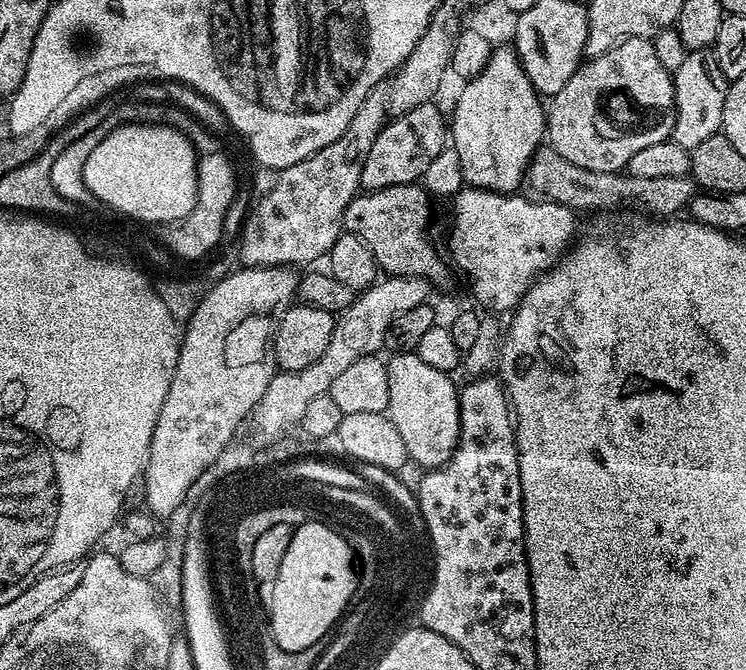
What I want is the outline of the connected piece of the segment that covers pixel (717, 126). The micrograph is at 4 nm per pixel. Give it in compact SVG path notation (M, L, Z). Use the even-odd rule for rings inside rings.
M697 48L689 51L686 62L678 66L674 74L676 85L676 121L671 139L678 146L689 150L696 148L698 142L706 142L706 138L717 135L722 129L722 106L726 106L726 94L729 81L722 74L722 66L718 66L715 51Z

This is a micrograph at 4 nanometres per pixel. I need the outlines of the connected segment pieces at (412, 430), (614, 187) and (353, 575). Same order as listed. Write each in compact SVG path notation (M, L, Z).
M404 350L396 356L393 360L387 361L388 365L388 377L390 378L390 402L388 403L387 416L394 422L395 428L398 430L399 436L402 438L402 442L406 445L408 451L409 461L414 465L421 464L421 469L431 470L433 468L441 468L445 462L450 458L450 454L455 450L456 443L460 437L460 394L458 391L458 384L452 381L453 377L449 373L443 372L442 370L434 370L434 366L426 366L426 362L422 362L422 358L418 358L415 351Z
M541 146L533 154L526 173L527 187L532 187L537 197L552 200L577 213L590 212L594 208L616 208L619 204L633 204L636 208L645 208L656 218L672 218L691 205L698 185L691 175L676 178L638 178L620 172L599 172L574 166L566 162L551 146Z
M306 522L293 527L286 559L278 570L278 578L270 586L272 601L266 604L274 638L283 642L284 647L303 648L306 642L316 640L324 628L336 626L338 618L350 607L357 595L358 564L354 559L353 545L343 540L331 524Z

